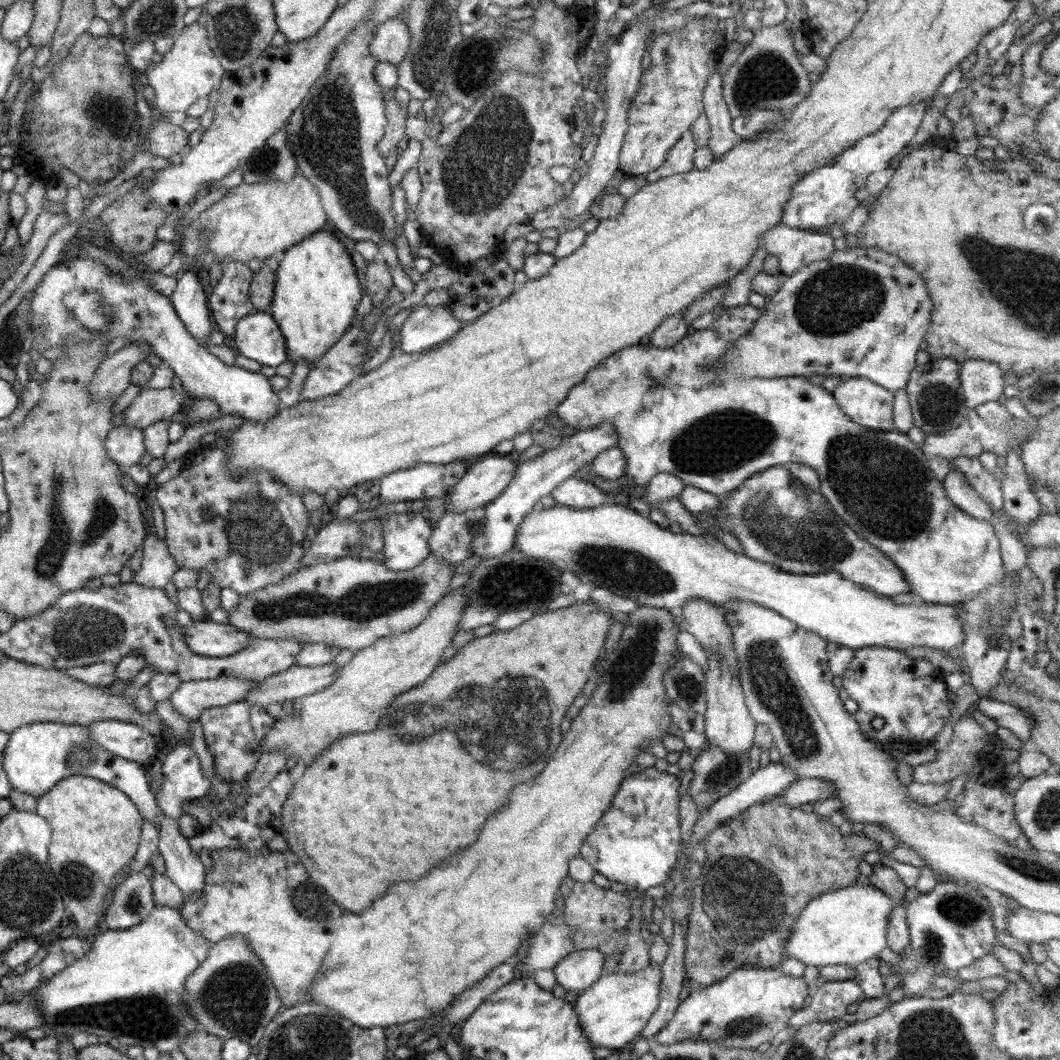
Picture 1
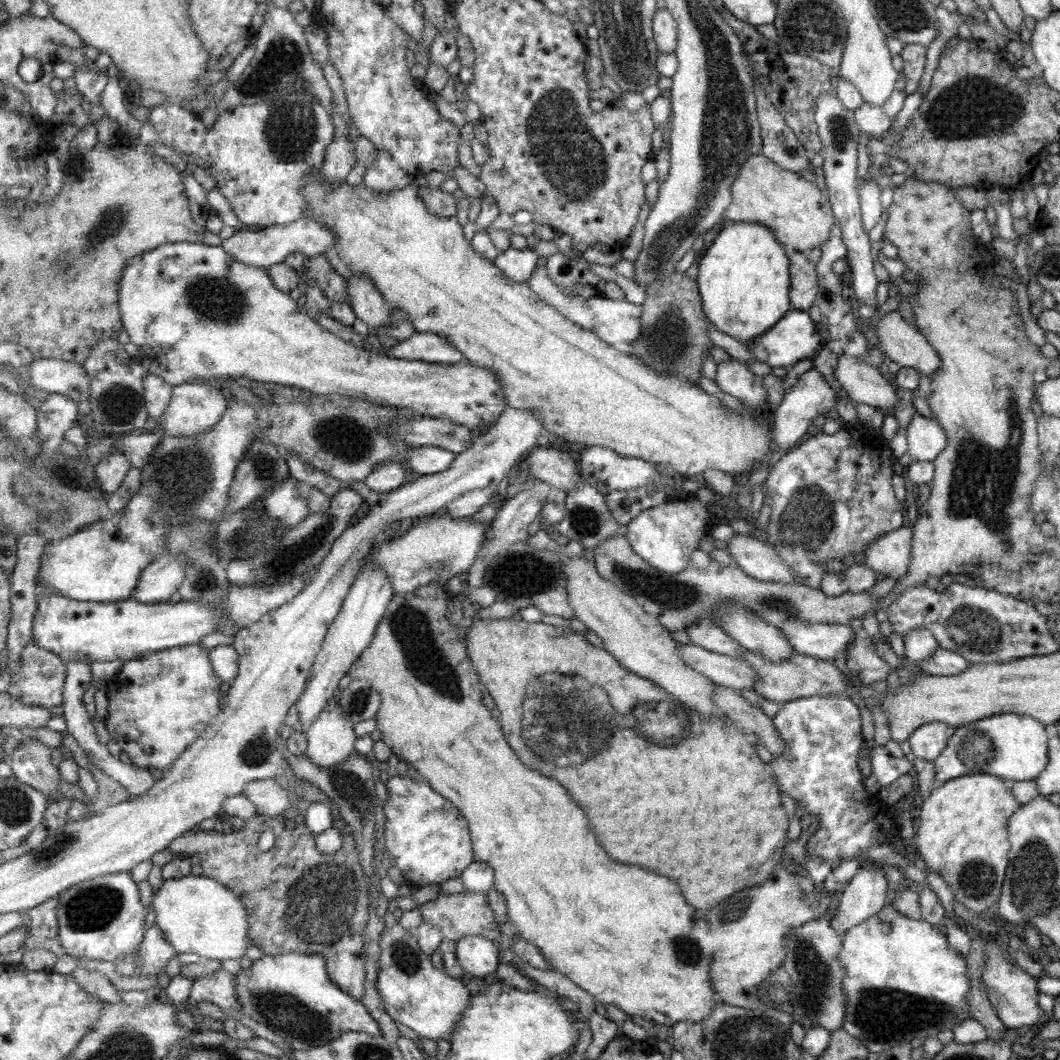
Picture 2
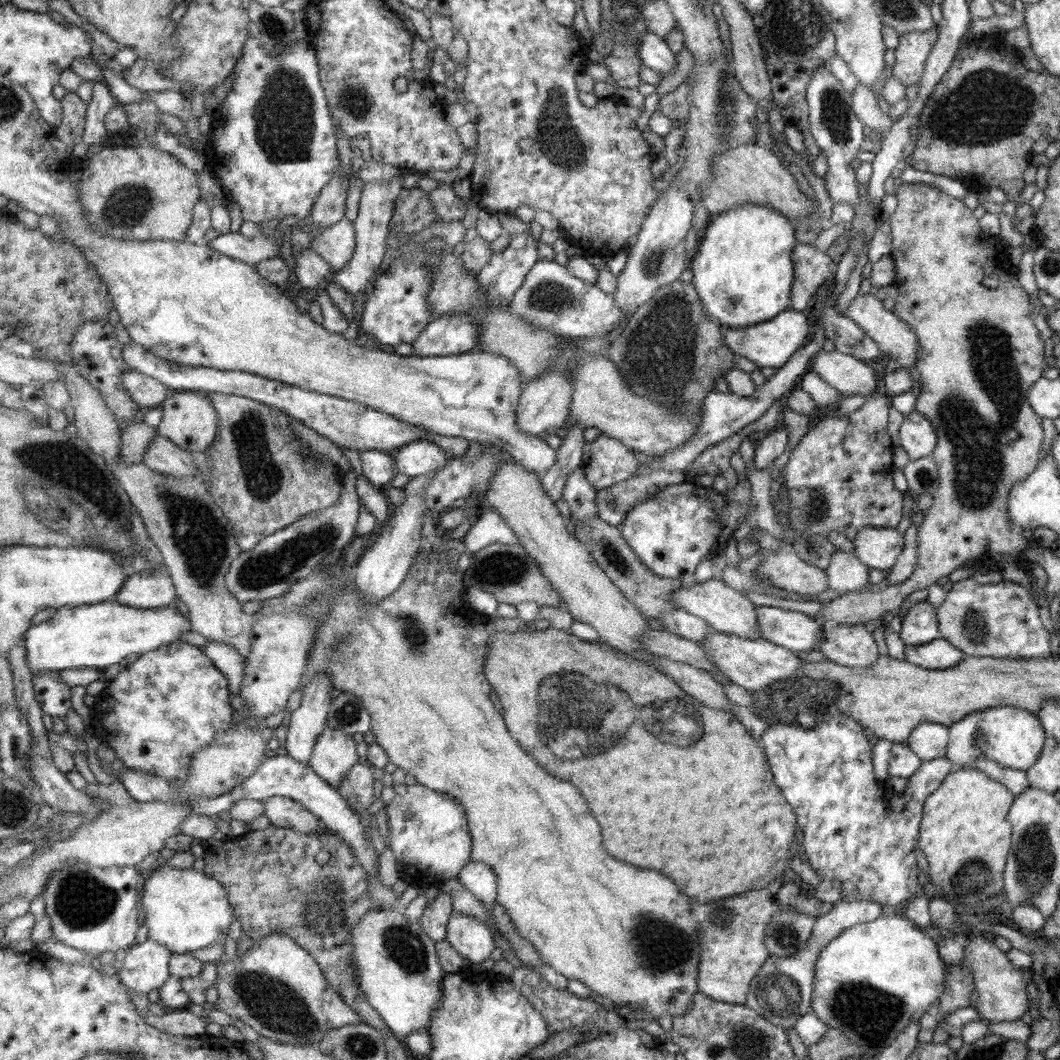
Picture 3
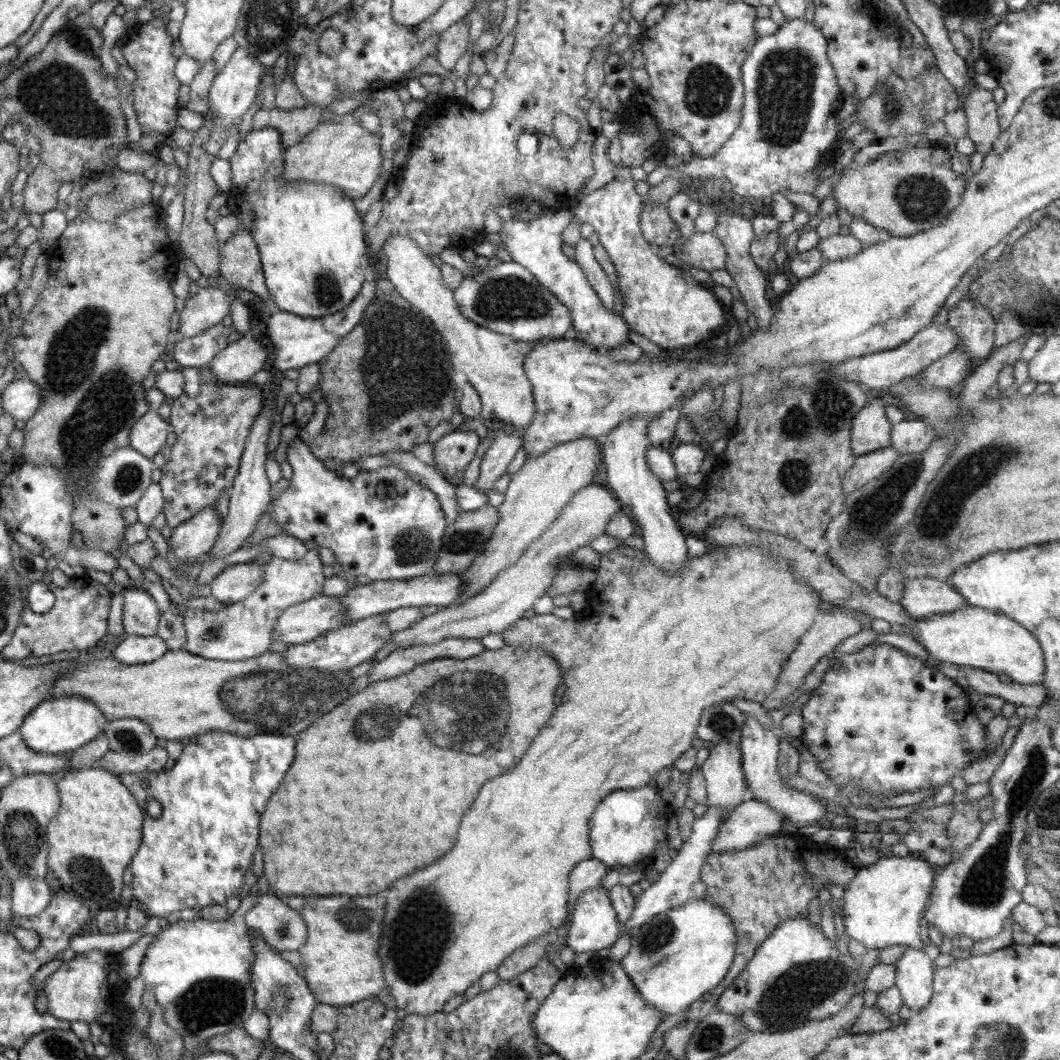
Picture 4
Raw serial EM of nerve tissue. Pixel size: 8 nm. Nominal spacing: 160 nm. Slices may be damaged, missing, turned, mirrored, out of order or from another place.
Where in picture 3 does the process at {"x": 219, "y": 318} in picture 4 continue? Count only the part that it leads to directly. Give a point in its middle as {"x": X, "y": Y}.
{"x": 873, "y": 315}

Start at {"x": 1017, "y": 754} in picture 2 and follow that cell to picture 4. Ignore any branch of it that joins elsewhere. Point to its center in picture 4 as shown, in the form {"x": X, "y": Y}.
{"x": 63, "y": 725}

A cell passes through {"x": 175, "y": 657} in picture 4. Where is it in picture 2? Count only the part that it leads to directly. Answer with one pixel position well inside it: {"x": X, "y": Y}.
{"x": 1050, "y": 687}

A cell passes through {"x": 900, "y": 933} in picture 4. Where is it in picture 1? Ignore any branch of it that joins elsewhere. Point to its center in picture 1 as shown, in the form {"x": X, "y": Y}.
{"x": 846, "y": 926}

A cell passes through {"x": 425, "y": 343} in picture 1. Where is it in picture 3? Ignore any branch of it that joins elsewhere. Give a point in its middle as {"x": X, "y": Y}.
{"x": 552, "y": 298}

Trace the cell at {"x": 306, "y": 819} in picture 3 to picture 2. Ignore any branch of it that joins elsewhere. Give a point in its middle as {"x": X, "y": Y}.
{"x": 271, "y": 799}

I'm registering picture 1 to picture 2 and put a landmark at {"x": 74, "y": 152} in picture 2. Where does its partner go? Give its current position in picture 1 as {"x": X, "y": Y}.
{"x": 985, "y": 152}

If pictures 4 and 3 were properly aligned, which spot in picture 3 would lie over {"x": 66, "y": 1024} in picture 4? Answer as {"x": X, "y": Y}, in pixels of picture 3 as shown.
{"x": 993, "y": 1024}

